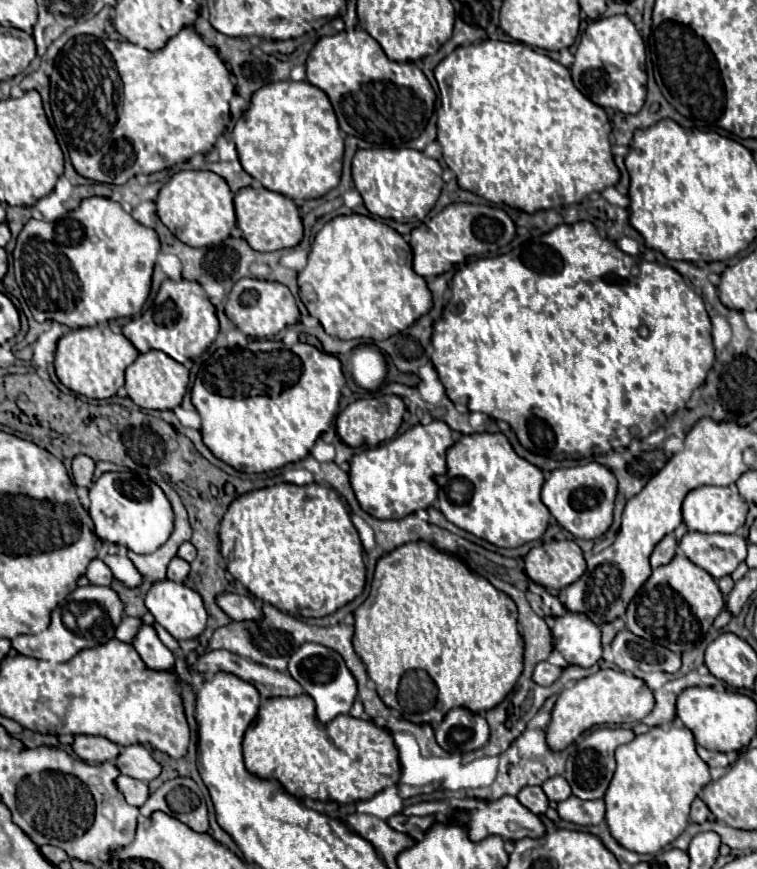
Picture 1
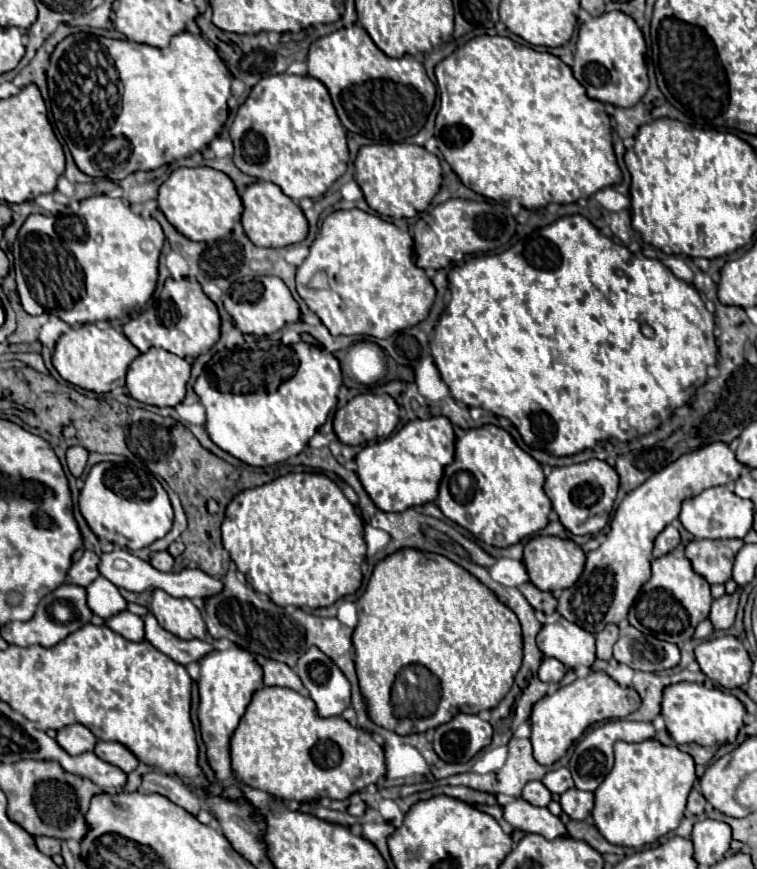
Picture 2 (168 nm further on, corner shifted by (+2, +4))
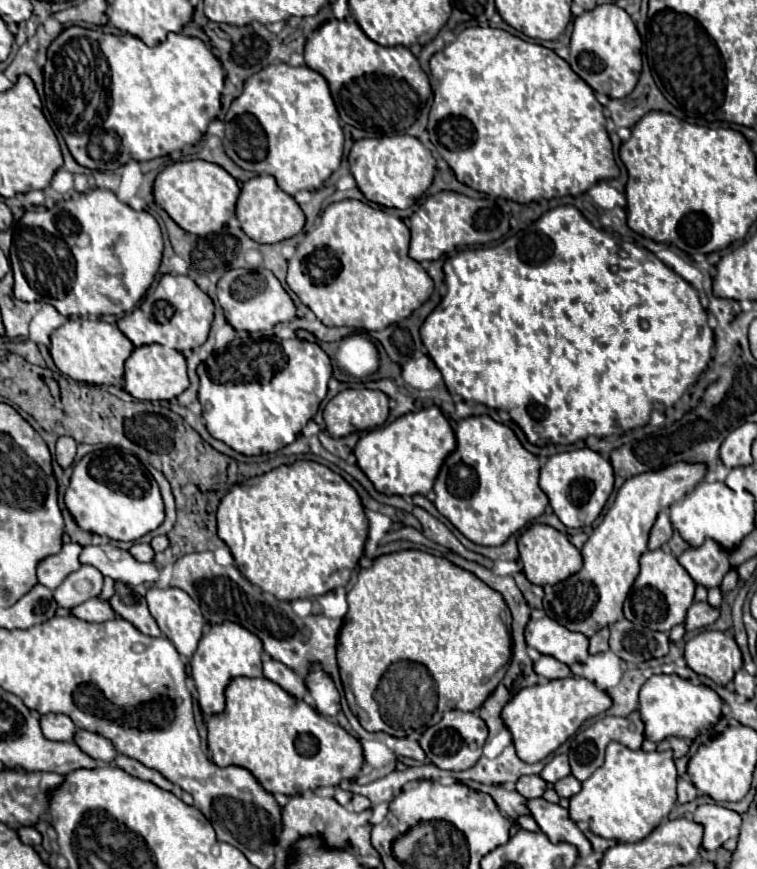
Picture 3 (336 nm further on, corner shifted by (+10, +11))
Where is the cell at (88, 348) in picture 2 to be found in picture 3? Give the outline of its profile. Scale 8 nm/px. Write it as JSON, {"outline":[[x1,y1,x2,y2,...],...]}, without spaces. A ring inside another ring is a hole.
{"outline":[[68,320,50,336,50,354,58,370,76,382,114,386,124,378,124,360,132,354,134,344,112,324,102,320]]}

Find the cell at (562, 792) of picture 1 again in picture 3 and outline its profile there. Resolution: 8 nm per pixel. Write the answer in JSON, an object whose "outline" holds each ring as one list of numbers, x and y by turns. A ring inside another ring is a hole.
{"outline":[[560,754,560,756,554,756,554,758,544,766,544,770,540,772,540,778,546,780,546,782,550,782,550,784,554,784,556,780,560,780,560,778,564,778,564,776,568,776,568,774,570,774,568,758,566,758,564,754]]}

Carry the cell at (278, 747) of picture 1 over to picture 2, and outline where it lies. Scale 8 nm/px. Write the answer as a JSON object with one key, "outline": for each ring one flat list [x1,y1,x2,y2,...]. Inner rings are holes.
{"outline":[[262,687,262,689,258,689,258,691,252,695,250,705,248,705,246,713,244,713,242,719,240,719,240,725,236,727,236,731,232,733,232,739,230,739,230,765,232,765,234,775,236,775,242,783,246,783,246,785,250,785,250,787,254,787,254,789,262,789,262,791,274,795,276,799,282,799,282,801,298,801,298,803,302,803,302,801,312,801,312,799,322,799,322,797,328,797,328,799,348,799,352,793,362,791,362,789,364,789,366,785,370,785,370,783,376,783,376,781,378,781,380,777,384,777,384,773,386,773,384,751,382,751,382,747,380,747,366,731,362,731,360,727,352,727,352,725,350,725,348,721,344,721,342,717,328,717,328,719,326,719,326,717,320,717,318,711,316,711,314,701,312,701,310,697,302,697,300,693,296,693,296,691,292,691,292,689,286,689,286,687]]}

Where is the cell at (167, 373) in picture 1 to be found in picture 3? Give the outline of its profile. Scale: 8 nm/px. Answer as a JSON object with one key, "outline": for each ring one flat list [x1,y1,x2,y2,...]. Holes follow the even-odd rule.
{"outline":[[148,344,136,348,130,358,126,360,126,374,124,374,124,388,138,400,172,400,182,394,190,386,186,376,186,360,180,352]]}

